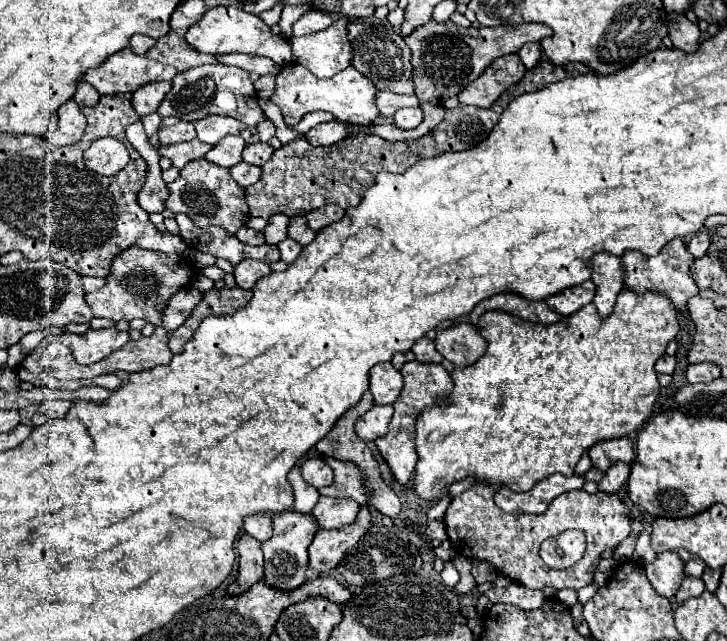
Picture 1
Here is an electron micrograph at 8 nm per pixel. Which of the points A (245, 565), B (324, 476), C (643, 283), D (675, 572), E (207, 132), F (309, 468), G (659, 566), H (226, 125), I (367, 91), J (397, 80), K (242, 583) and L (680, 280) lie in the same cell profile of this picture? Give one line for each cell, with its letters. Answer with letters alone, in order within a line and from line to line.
A K
B F
C L
D G
E H
I
J

